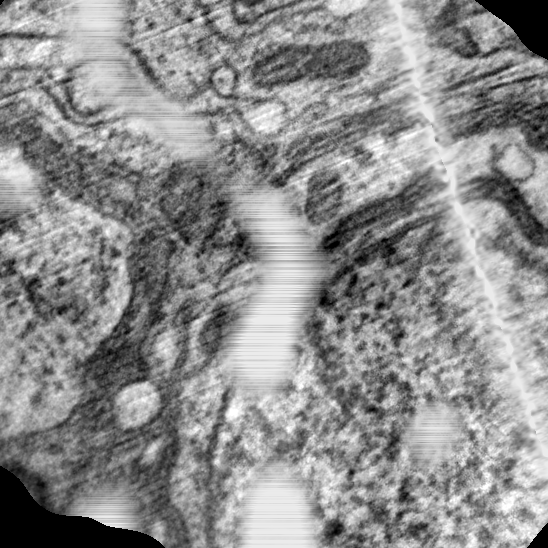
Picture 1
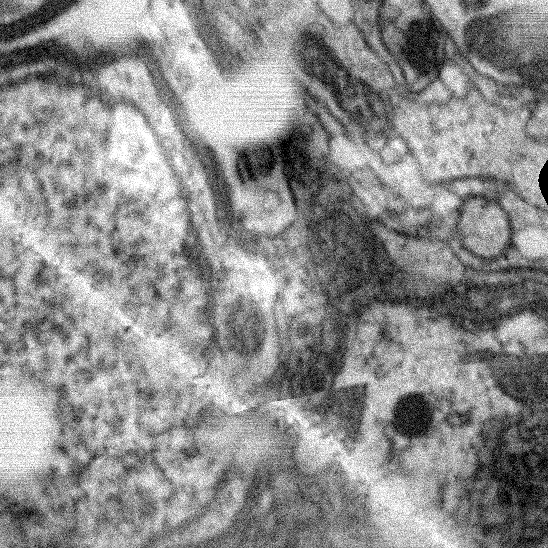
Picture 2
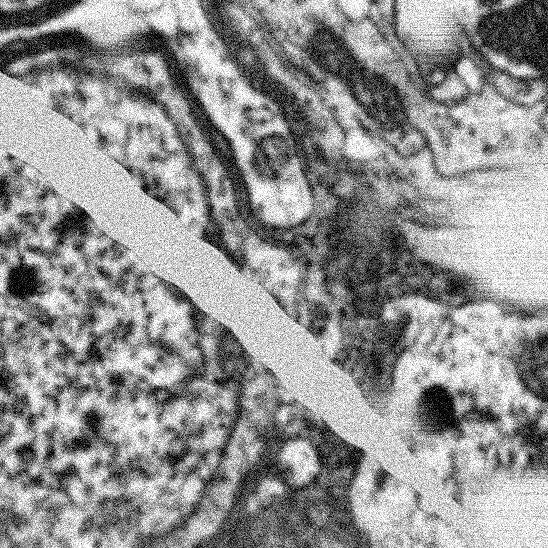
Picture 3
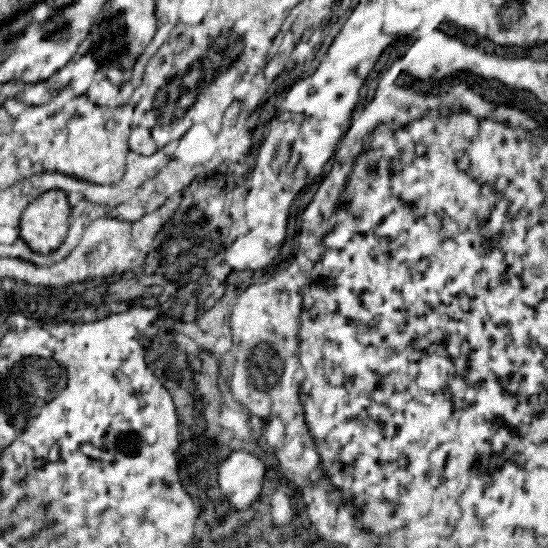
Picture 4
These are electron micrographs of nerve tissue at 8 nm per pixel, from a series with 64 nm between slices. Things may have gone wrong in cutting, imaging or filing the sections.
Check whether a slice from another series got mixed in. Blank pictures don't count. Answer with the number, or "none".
none

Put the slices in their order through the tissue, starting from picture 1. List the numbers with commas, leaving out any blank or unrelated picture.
1, 4, 3, 2

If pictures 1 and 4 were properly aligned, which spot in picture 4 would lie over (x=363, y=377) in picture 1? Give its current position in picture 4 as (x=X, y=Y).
(x=404, y=323)

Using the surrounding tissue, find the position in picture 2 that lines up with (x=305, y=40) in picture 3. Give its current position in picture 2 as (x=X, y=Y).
(x=290, y=47)

